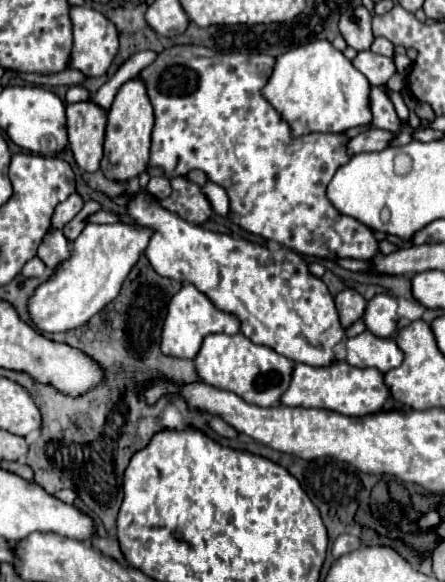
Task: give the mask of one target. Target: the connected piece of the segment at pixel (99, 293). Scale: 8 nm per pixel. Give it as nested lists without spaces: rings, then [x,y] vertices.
[[[114,223],[114,225],[86,225],[72,241],[70,257],[60,261],[52,275],[40,283],[28,299],[28,315],[34,329],[44,333],[62,333],[86,325],[98,311],[118,297],[124,279],[144,253],[152,229]]]

